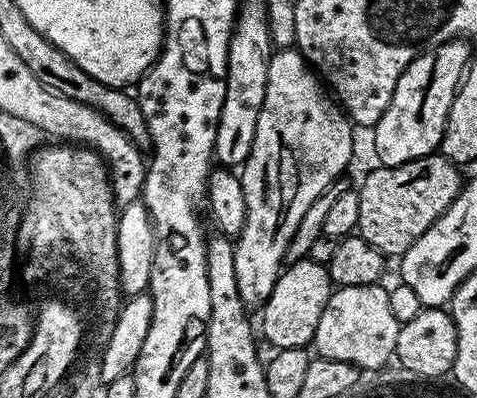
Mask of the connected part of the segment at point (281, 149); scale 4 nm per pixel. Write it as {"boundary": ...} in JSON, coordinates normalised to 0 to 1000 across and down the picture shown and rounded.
{"boundary":[[[616,118],[595,121],[570,138],[556,256],[547,266],[547,296],[539,296],[539,337],[530,347],[522,397],[505,417],[514,558],[491,606],[488,661],[497,668],[497,729],[505,734],[512,766],[549,769],[564,739],[572,739],[572,719],[597,663],[593,641],[614,588],[623,588],[623,568],[631,568],[631,548],[639,548],[639,528],[648,528],[669,490],[721,440],[719,430],[736,402],[740,314],[679,221],[679,204]]]}

